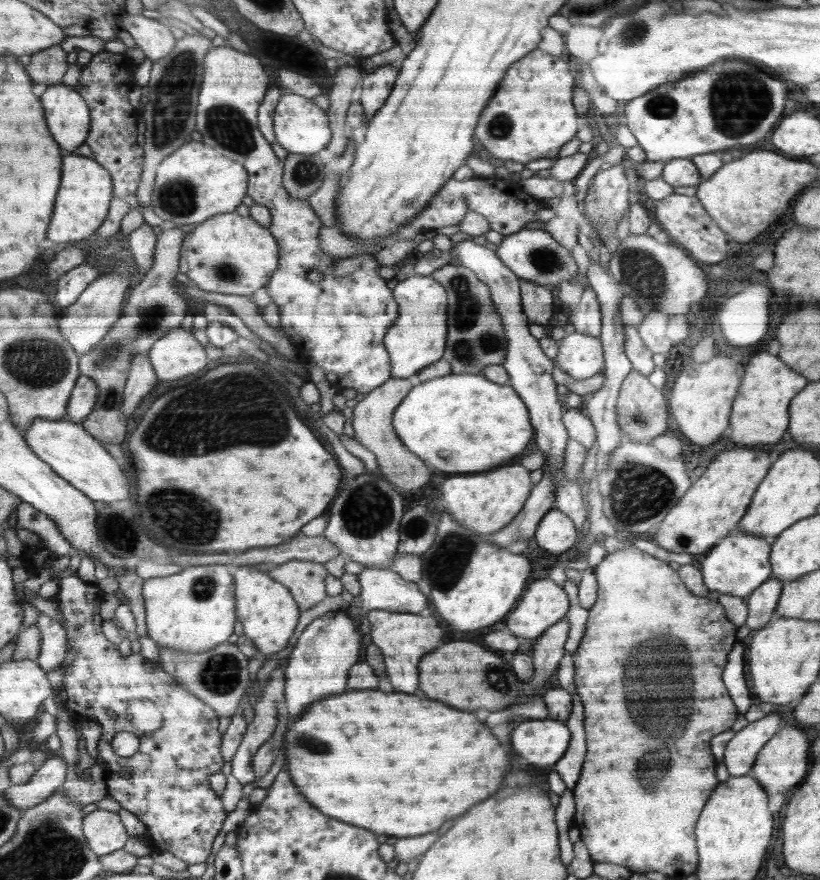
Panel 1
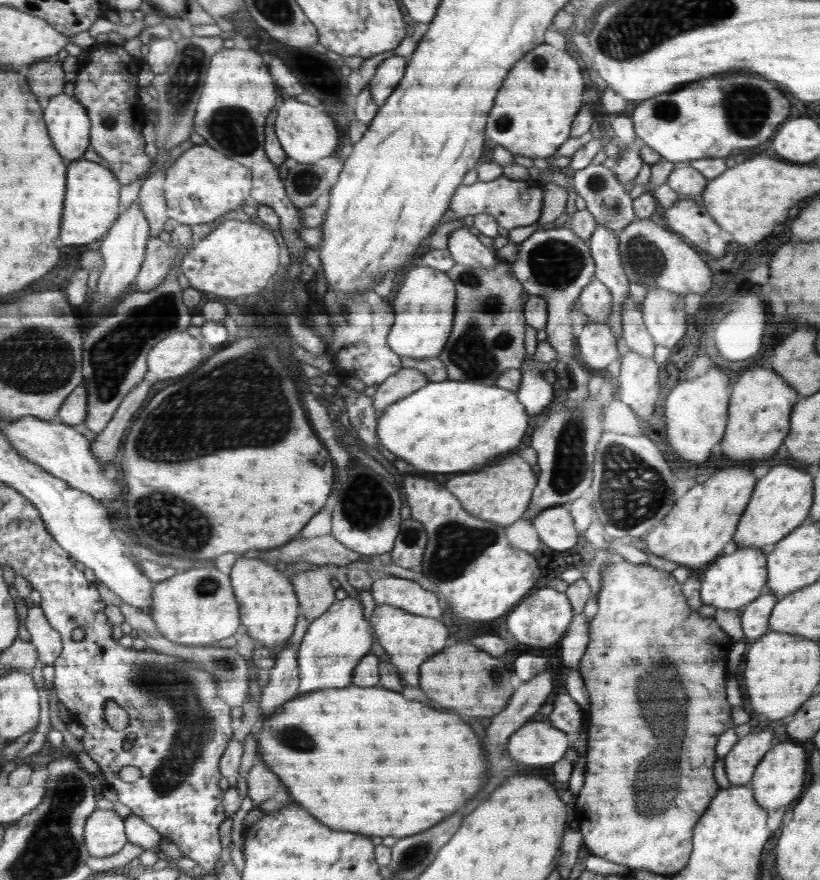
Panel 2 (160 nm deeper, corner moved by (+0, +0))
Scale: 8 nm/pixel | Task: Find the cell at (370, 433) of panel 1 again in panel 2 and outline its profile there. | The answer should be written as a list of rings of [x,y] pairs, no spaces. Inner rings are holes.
[[[402,368],[396,375],[386,379],[377,388],[376,394],[372,397],[372,406],[376,412],[376,420],[382,416],[382,412],[388,408],[411,396],[420,388],[426,387],[429,383],[428,376],[416,369]]]

